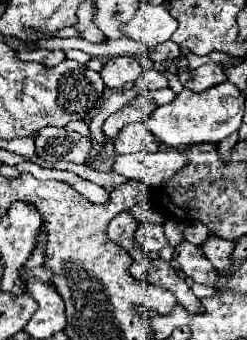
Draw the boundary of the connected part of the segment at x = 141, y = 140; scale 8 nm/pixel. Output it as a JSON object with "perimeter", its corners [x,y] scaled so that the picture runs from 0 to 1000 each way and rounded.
{"perimeter":[[[591,356],[518,362],[510,374],[494,374],[478,403],[462,409],[462,444],[470,450],[543,450],[543,444],[623,450],[640,444],[640,421],[623,415],[623,403],[599,385],[567,385],[567,379],[599,379]]]}

